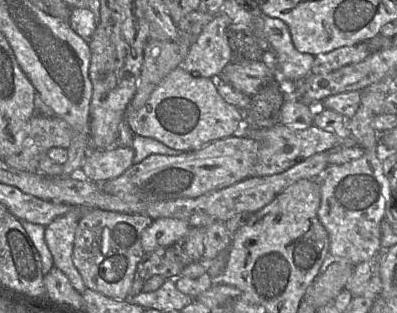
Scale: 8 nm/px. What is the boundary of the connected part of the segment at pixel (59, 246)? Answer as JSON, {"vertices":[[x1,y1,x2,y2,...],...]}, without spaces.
{"vertices":[[72,206,66,214,50,223,45,228,44,234,54,266,68,277,72,286,81,294,87,287,73,263,73,247,75,232,82,216,83,209,79,206]]}

